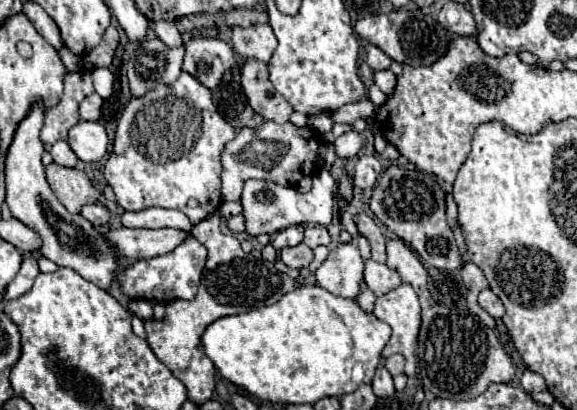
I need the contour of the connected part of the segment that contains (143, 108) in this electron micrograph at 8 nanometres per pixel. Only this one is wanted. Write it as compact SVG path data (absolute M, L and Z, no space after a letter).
M182 71L174 85L158 85L158 89L150 89L150 93L130 99L118 121L114 147L106 161L104 177L114 189L120 207L126 211L142 211L148 207L178 209L192 221L192 225L198 225L198 221L204 221L222 205L220 155L236 133L236 127L218 113L212 101L212 91L206 89L206 85L202 85L194 75Z

